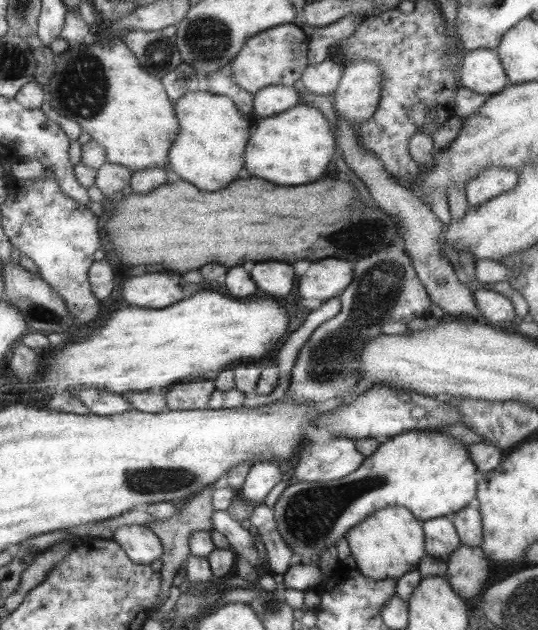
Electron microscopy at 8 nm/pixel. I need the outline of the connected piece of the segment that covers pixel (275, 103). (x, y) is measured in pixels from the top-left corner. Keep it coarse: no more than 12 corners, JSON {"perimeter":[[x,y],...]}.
{"perimeter":[[269,85],[254,94],[259,117],[302,103],[289,85]]}

